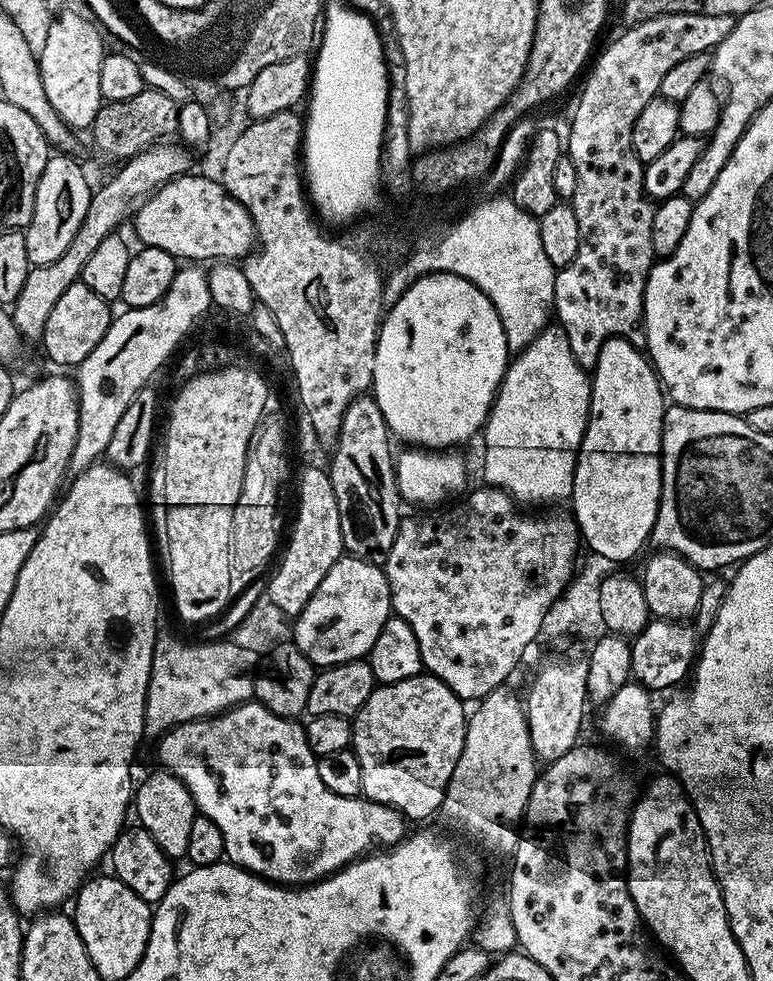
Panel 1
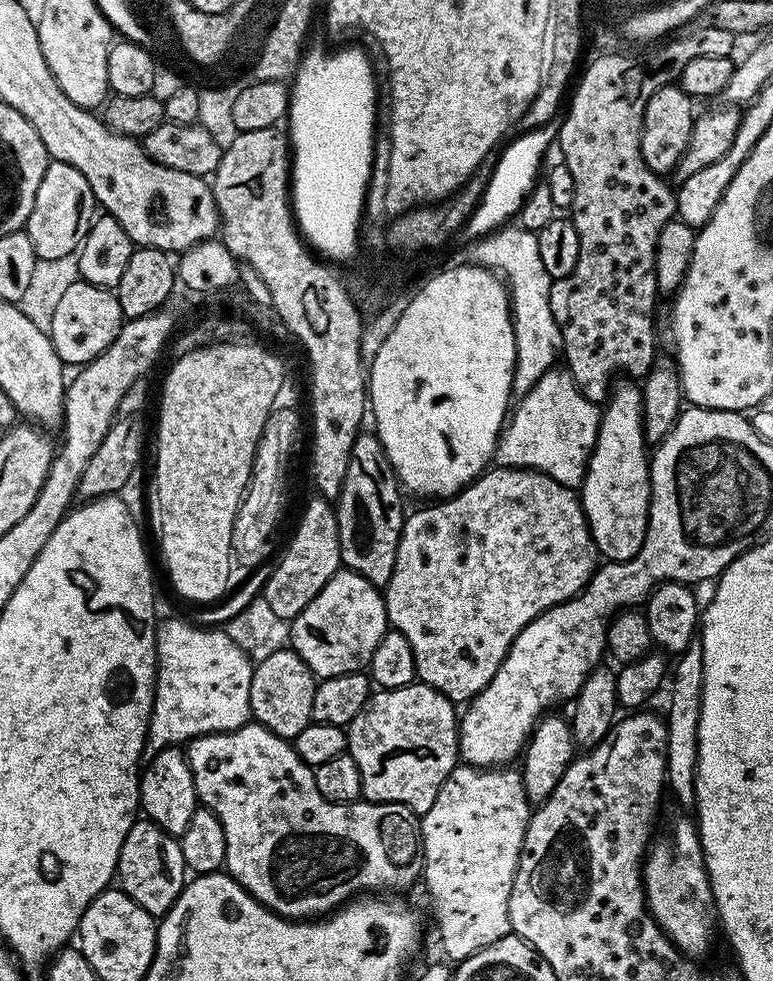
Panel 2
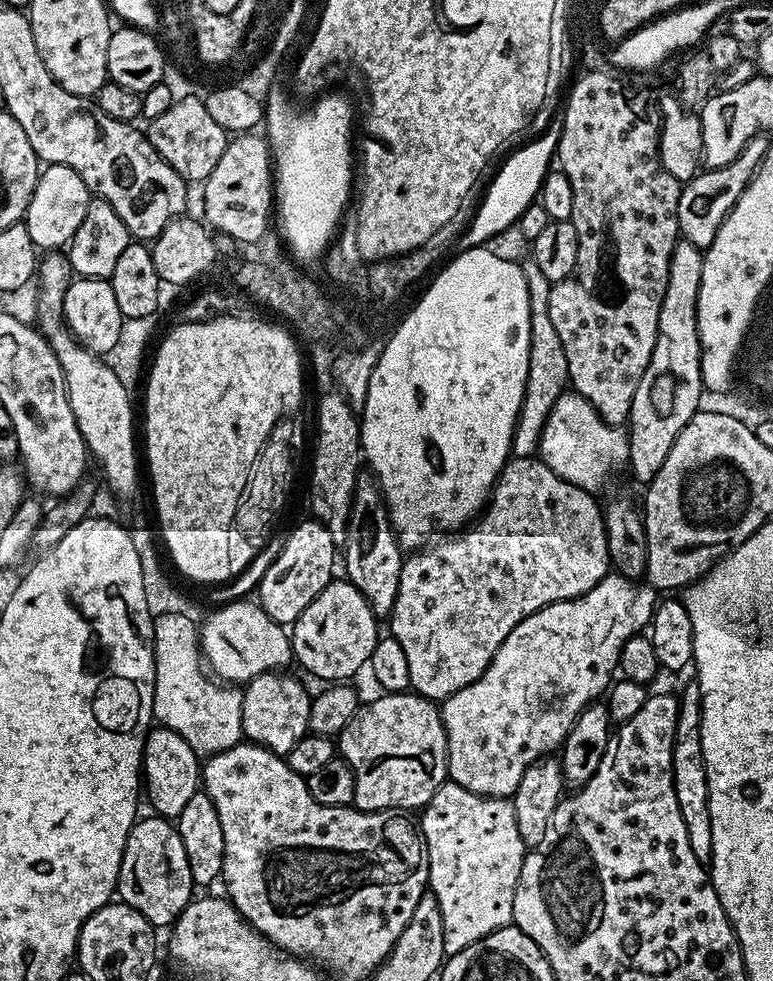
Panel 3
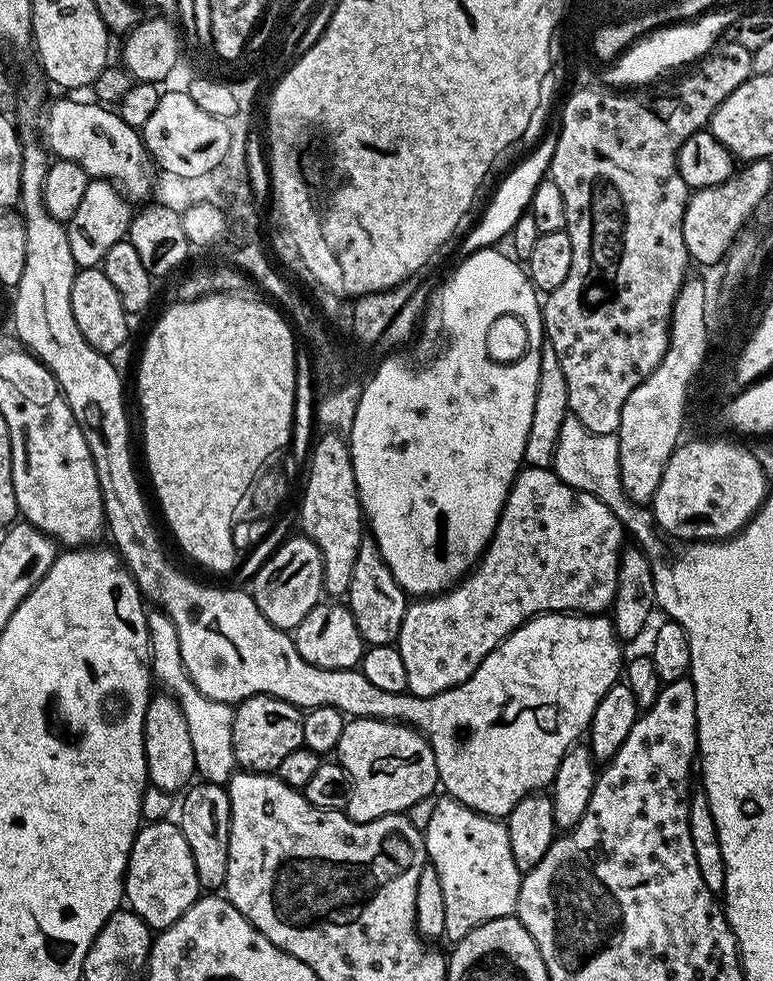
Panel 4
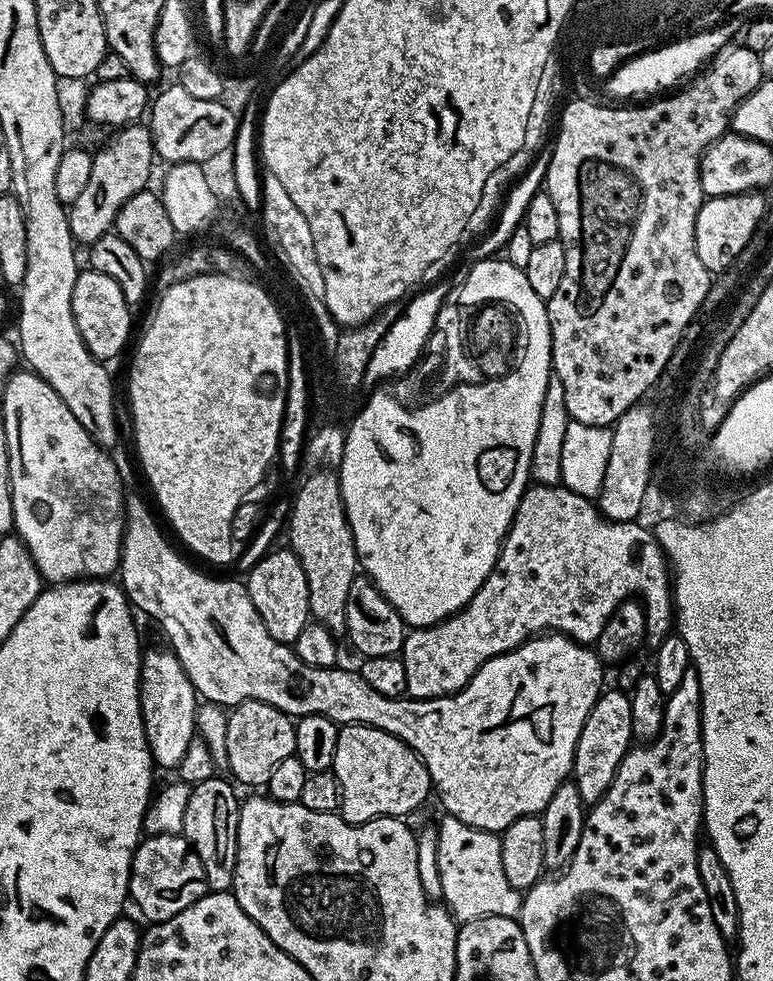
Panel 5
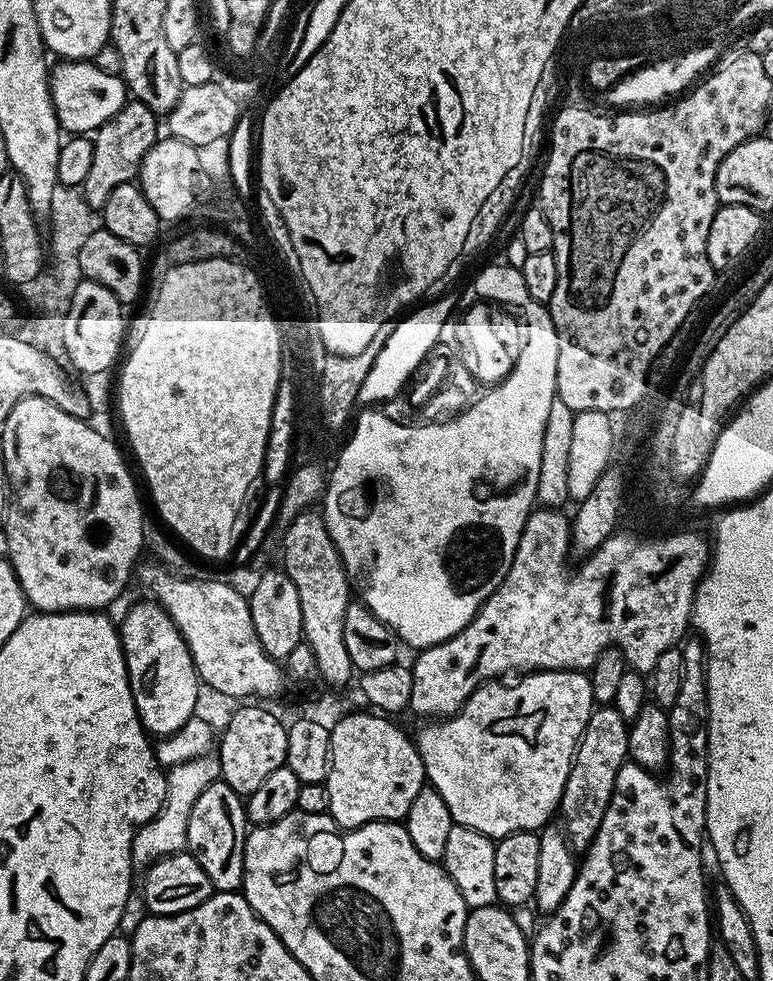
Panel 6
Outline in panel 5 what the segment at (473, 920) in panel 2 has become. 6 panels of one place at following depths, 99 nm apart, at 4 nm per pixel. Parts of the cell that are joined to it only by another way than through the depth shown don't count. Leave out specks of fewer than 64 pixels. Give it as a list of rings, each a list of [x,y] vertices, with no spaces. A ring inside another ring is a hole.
[[[444,814],[438,820],[438,874],[442,878],[442,900],[457,921],[473,920],[483,916],[520,915],[521,893],[510,882],[506,882],[506,873],[502,870],[502,846],[500,836],[474,826],[466,826],[458,818]]]

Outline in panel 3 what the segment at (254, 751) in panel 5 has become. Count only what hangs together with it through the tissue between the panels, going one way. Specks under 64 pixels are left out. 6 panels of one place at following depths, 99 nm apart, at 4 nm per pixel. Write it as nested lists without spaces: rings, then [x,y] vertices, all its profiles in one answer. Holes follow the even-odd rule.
[[[277,670],[258,674],[248,681],[243,689],[242,730],[245,741],[269,748],[278,756],[287,757],[288,752],[298,746],[300,739],[309,735],[312,696],[304,689],[302,681],[284,675],[288,674]]]

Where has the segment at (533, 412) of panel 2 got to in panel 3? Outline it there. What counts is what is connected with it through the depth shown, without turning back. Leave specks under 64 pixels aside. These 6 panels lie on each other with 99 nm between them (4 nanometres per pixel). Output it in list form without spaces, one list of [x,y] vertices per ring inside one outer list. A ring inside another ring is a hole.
[[[565,390],[558,398],[558,402],[554,402],[550,410],[550,418],[546,418],[538,456],[546,466],[550,466],[550,470],[554,470],[554,474],[558,474],[566,482],[579,488],[597,490],[596,488],[603,486],[604,479],[608,476],[608,467],[611,464],[627,465],[628,433],[623,427],[606,423],[594,410],[592,403],[579,396],[575,390]]]

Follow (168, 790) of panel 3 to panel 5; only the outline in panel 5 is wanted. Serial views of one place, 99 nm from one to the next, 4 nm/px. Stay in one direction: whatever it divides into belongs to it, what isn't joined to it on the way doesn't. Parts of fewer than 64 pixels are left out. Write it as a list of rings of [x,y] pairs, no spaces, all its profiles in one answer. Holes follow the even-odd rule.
[[[167,647],[152,648],[140,657],[140,713],[144,719],[144,733],[153,761],[164,768],[176,770],[186,754],[188,745],[197,735],[196,710],[198,693],[190,682],[182,662]]]

